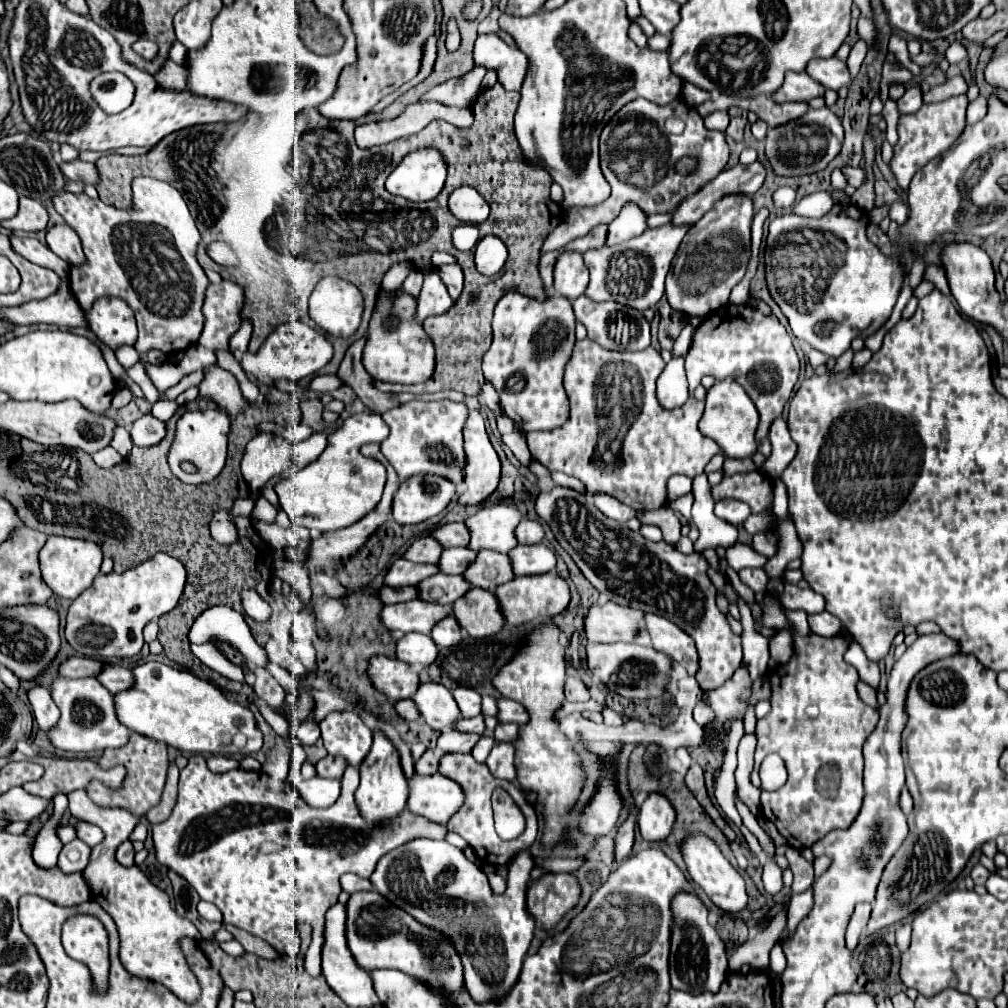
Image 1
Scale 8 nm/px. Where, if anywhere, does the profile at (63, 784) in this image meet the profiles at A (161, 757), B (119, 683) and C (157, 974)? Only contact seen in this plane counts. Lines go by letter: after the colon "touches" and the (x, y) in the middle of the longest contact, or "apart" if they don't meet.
A: touches (97, 764)
B: apart
C: touches (75, 789)

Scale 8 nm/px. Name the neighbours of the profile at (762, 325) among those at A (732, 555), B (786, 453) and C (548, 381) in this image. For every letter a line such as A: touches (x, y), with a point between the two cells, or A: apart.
A: apart
B: touches (771, 424)
C: apart

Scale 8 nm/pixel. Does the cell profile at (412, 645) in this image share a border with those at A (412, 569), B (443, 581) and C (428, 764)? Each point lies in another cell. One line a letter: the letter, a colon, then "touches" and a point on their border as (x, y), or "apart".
A: apart
B: apart
C: apart

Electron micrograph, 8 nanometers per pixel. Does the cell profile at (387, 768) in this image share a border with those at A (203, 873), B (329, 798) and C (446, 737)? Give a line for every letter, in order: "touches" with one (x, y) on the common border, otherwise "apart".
A: touches (359, 808)
B: apart
C: apart

